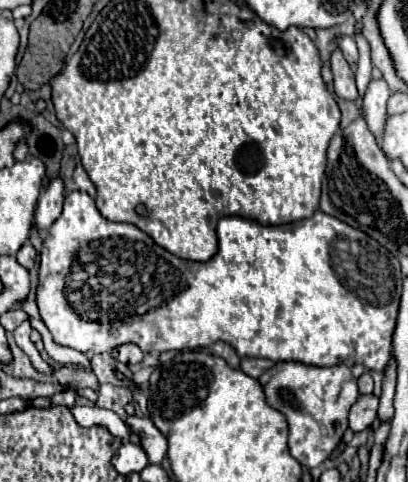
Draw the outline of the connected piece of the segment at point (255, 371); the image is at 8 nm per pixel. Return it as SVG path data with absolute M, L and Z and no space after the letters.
M243 358L239 368L241 368L247 376L251 376L251 378L259 378L265 370L269 370L269 368L273 368L273 366L275 366L275 362L271 362L271 360L263 360L263 358Z

